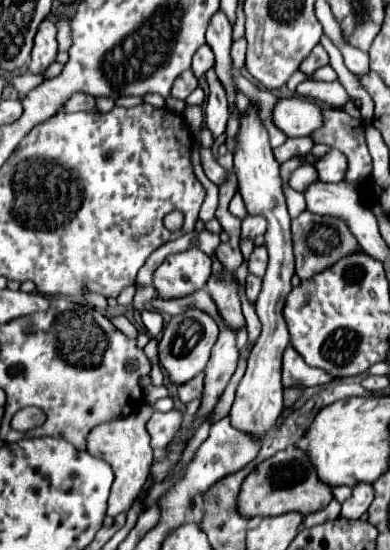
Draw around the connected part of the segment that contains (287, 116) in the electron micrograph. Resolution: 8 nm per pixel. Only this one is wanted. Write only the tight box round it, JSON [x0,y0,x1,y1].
[274,98,322,138]

